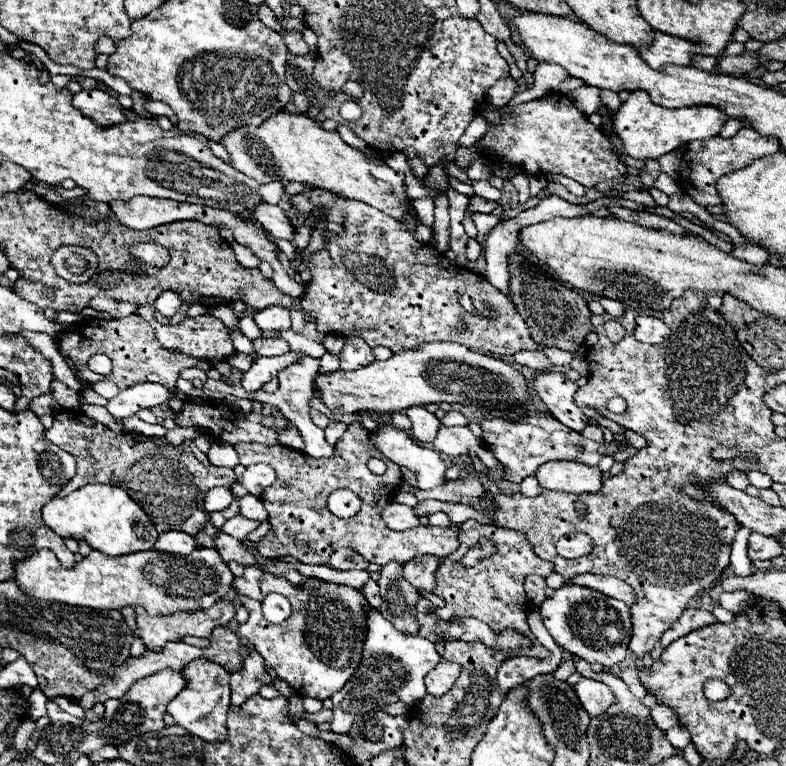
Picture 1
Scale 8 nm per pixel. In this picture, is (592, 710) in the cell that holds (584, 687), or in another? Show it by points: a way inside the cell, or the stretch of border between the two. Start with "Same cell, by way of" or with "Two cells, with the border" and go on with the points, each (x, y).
Same cell, by way of (590, 699)

